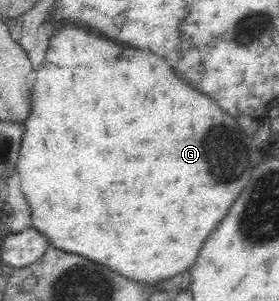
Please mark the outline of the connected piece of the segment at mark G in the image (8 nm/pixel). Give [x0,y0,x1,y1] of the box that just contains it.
[16,26,261,284]

